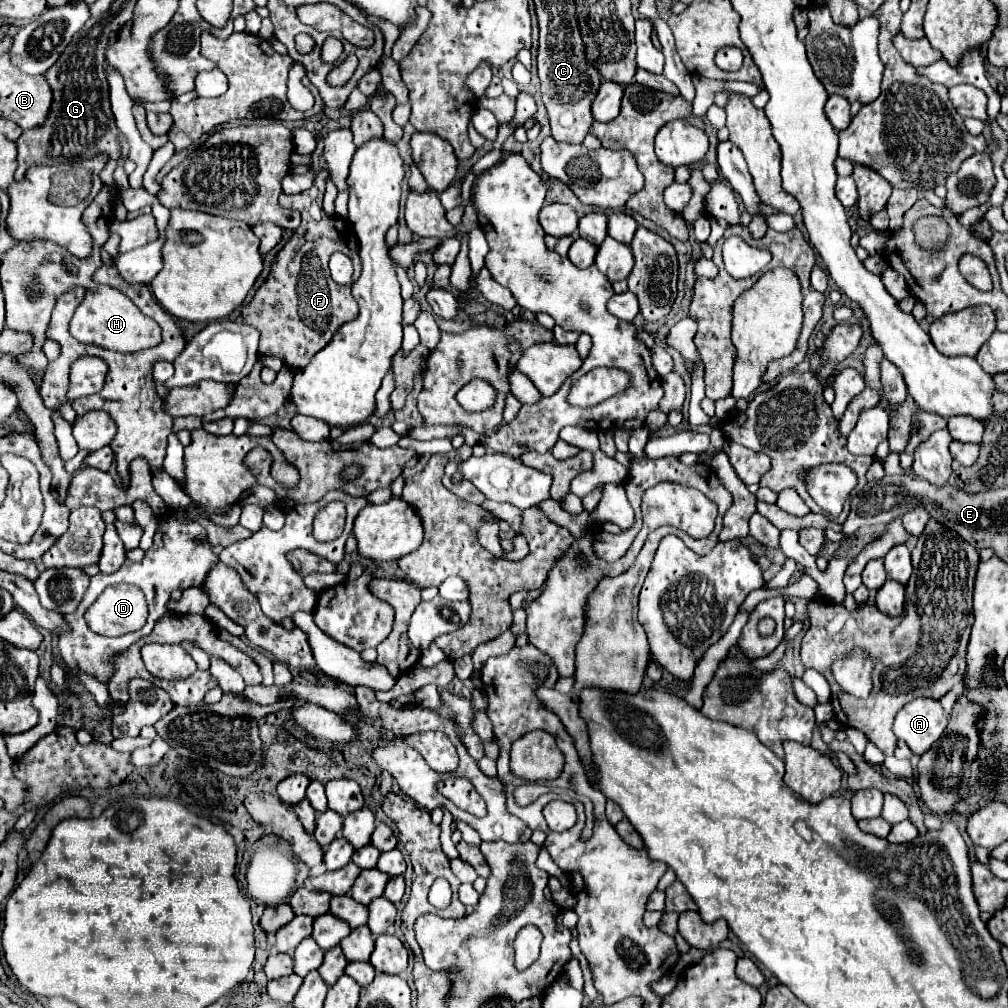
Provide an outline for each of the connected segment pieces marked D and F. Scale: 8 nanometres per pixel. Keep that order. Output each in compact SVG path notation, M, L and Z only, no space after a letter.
M133 584L113 585L87 610L85 620L95 634L123 636L139 630L147 620L147 602L143 592Z
M321 170L309 190L285 196L281 194L281 204L285 208L295 208L301 212L301 224L293 232L291 240L277 252L267 280L259 286L255 296L247 306L243 306L243 322L255 326L261 332L259 354L273 354L291 368L305 368L309 360L327 346L327 340L357 316L355 298L349 286L339 286L329 276L329 254L343 252L355 258L355 270L361 270L357 240L345 218L327 216L323 210L323 190L329 180L329 172Z

